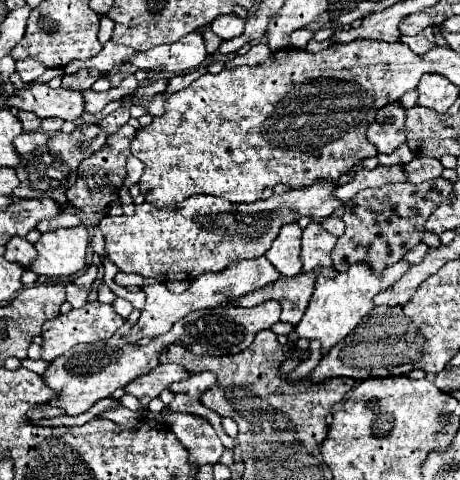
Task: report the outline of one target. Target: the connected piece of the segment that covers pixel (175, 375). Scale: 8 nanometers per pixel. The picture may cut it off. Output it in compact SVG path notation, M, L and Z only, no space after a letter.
M174 363L172 365L158 365L148 375L142 375L142 377L134 379L130 385L126 385L124 391L138 397L140 405L146 407L166 387L170 387L172 383L186 381L188 377L190 377L190 373L186 373L186 369L182 369L182 365L174 365Z

